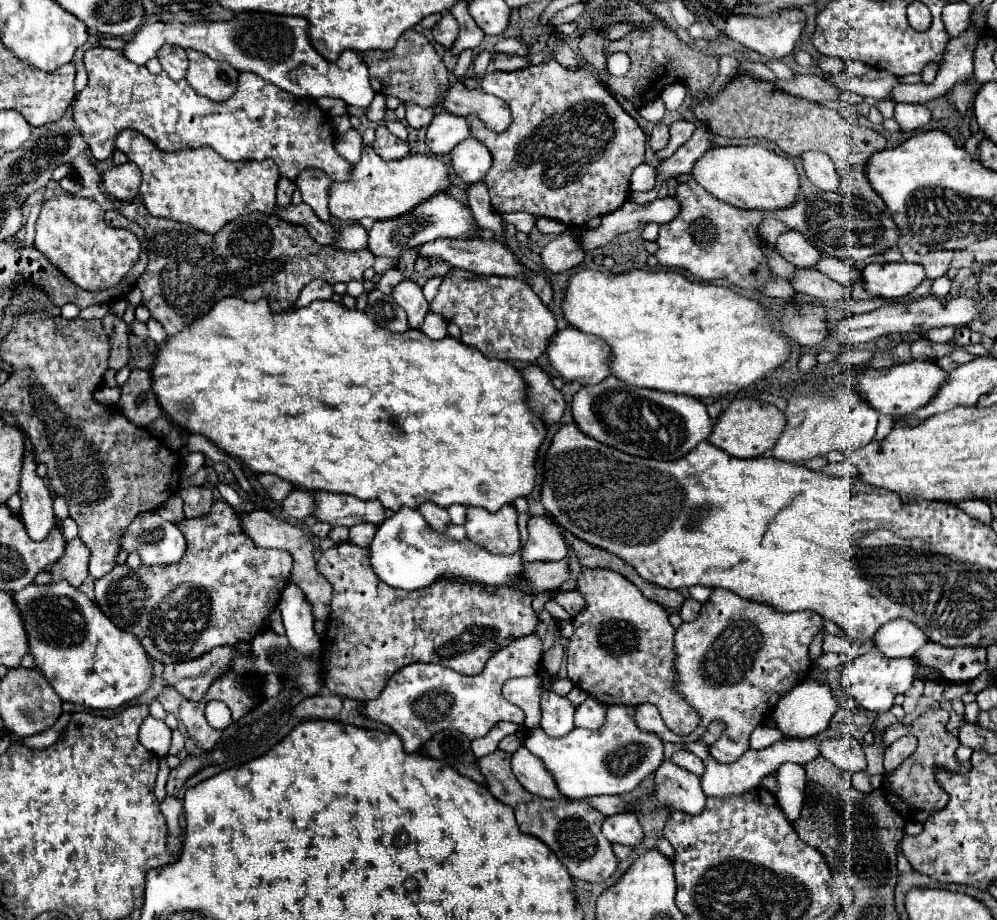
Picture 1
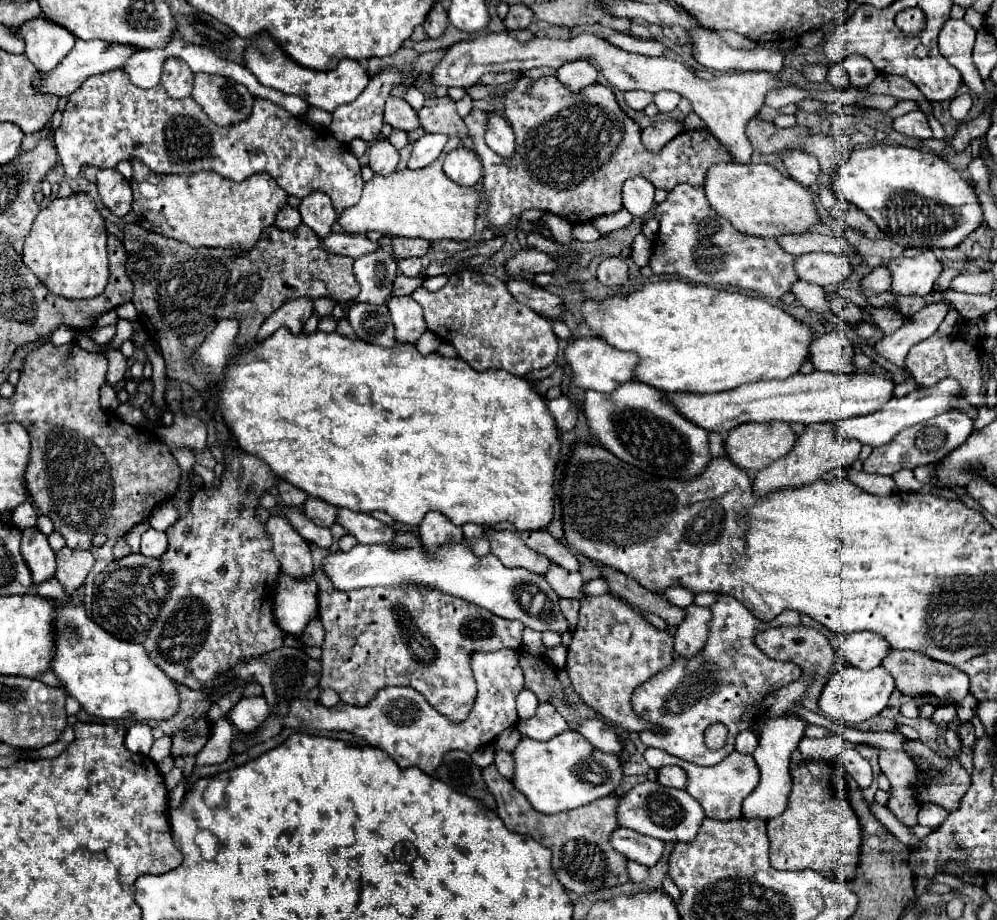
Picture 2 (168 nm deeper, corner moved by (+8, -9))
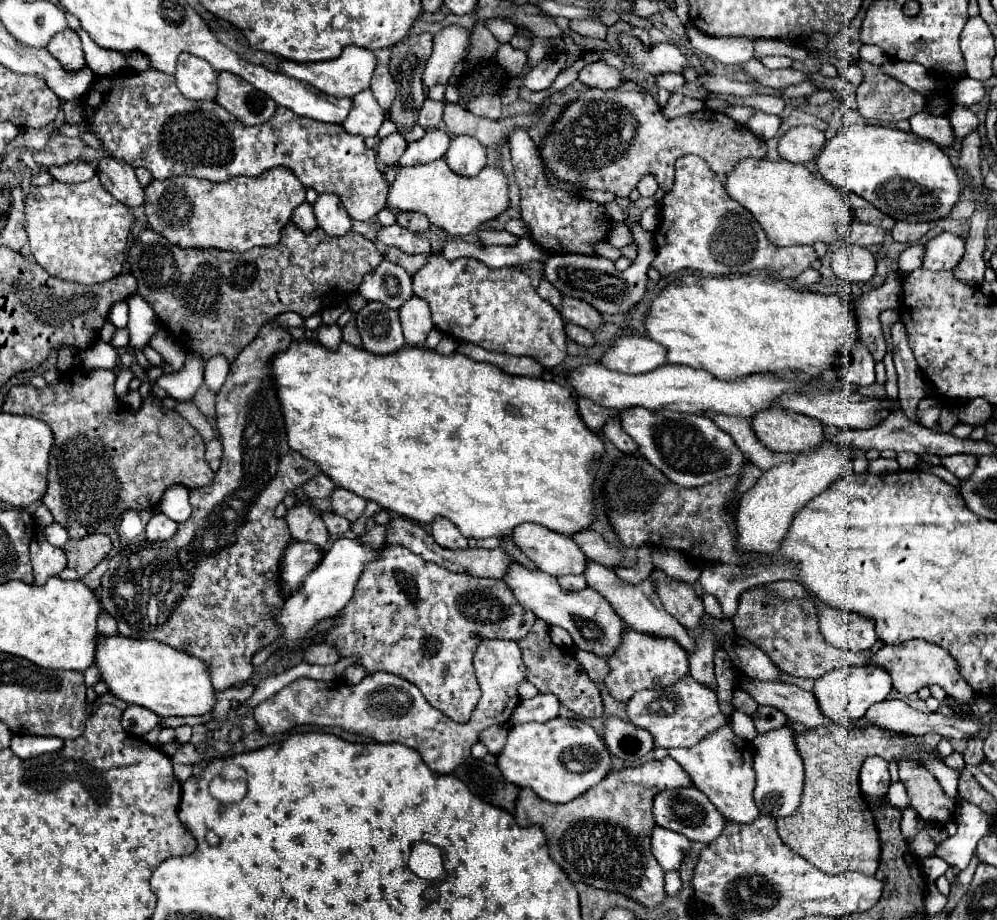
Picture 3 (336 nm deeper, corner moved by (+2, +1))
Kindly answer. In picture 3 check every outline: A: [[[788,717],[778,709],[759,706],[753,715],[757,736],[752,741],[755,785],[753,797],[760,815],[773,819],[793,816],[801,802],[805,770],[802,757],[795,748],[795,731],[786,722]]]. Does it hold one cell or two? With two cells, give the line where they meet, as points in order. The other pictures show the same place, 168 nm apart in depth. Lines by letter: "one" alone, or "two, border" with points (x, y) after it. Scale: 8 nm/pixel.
A: two, border (785, 725), (771, 730), (757, 734)

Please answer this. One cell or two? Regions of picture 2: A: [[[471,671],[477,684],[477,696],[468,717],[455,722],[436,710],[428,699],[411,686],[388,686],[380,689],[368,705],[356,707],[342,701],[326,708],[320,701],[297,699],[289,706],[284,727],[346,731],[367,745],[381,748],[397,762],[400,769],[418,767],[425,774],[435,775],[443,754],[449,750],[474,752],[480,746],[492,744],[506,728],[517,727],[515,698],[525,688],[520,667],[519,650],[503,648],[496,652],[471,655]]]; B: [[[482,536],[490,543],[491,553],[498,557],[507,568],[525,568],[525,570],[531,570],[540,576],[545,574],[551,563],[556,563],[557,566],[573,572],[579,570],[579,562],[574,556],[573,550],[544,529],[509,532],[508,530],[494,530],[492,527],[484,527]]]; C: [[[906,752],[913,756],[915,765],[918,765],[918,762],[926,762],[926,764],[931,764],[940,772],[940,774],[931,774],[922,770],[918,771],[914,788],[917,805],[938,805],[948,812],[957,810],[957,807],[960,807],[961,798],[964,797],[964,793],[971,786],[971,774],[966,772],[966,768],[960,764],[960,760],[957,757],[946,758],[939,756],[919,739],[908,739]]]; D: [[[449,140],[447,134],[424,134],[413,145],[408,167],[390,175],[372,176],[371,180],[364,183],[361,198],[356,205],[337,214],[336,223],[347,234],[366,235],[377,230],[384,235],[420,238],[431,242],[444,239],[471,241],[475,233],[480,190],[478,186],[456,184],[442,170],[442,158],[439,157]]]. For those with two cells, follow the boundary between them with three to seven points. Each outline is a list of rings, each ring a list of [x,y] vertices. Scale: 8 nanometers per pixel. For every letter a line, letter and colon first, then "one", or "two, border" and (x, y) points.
A: one
B: two, border (519, 532), (523, 543), (544, 556), (550, 563)
C: one
D: two, border (438, 158), (422, 167), (415, 169), (407, 168)

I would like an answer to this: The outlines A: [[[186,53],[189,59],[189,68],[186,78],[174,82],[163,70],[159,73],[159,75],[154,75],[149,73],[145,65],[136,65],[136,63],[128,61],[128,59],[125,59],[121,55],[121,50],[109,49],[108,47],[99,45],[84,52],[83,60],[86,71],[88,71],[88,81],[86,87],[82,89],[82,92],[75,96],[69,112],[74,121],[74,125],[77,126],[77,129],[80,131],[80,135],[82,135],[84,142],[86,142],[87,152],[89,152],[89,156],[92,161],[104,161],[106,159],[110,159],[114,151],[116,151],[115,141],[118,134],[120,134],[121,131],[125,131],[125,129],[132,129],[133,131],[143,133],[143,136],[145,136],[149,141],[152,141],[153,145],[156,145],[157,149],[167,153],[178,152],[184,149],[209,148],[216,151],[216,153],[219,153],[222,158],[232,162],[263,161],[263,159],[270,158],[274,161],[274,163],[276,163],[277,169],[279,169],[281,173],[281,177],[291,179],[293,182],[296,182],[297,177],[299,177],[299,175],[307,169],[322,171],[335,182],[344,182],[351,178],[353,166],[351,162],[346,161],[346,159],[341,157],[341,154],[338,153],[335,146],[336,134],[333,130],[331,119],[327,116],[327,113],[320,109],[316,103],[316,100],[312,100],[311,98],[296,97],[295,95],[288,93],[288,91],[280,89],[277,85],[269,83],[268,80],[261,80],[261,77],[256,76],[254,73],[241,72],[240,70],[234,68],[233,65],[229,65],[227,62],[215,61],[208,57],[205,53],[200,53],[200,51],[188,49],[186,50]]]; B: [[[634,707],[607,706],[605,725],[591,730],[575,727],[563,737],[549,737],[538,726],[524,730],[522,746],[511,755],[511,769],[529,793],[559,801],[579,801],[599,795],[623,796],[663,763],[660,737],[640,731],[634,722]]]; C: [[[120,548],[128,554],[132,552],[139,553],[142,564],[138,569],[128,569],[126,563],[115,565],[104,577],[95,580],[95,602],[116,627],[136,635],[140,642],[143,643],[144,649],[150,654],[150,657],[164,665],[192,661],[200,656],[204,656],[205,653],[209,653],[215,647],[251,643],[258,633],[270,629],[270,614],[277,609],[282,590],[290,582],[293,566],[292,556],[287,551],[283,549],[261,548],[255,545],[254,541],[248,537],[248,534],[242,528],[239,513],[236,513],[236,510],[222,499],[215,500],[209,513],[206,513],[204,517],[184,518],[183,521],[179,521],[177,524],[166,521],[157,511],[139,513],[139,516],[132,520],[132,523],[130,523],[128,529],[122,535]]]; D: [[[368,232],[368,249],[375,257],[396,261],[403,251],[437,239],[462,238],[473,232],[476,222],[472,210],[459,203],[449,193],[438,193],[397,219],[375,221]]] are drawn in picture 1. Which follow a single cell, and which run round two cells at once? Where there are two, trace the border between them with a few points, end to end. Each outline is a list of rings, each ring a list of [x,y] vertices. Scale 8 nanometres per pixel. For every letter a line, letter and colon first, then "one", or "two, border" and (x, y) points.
A: two, border (241, 72), (236, 79), (236, 90), (221, 101), (214, 101), (199, 94), (185, 78)
B: two, border (522, 746), (542, 763), (545, 770), (552, 777), (555, 788), (568, 800)
C: two, border (177, 524), (176, 526), (185, 539), (185, 550), (180, 558), (169, 564), (142, 564)
D: one

